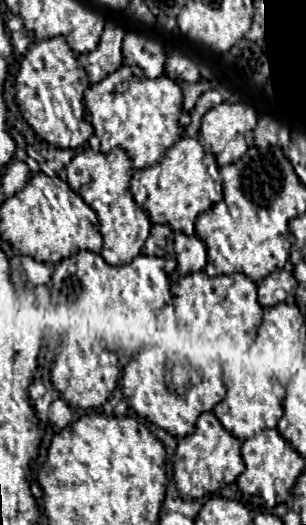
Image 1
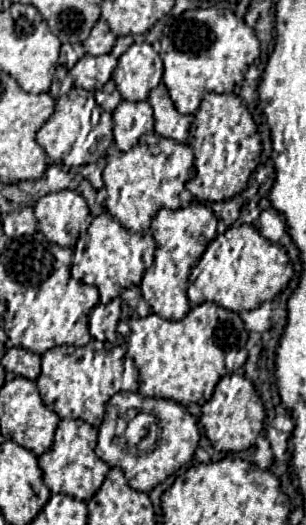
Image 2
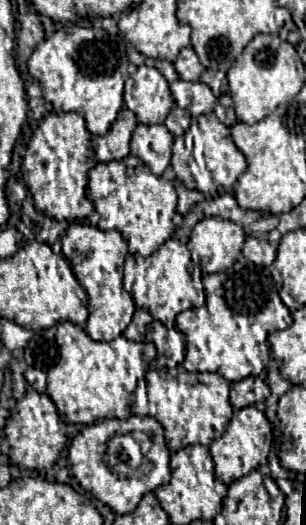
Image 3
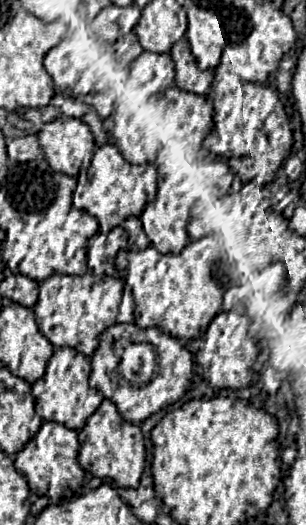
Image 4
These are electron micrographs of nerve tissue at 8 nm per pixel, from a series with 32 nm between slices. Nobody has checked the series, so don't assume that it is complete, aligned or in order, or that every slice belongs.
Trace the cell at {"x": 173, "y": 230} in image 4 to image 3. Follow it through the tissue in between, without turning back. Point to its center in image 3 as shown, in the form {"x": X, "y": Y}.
{"x": 97, "y": 256}

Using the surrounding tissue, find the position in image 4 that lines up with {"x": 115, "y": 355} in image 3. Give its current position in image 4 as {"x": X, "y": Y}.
{"x": 156, "y": 266}

